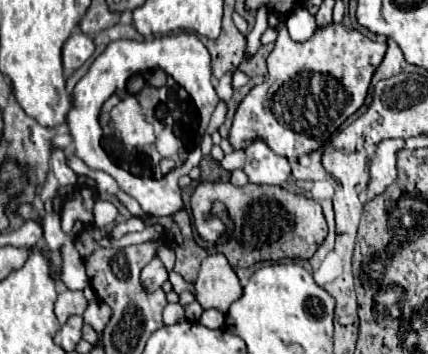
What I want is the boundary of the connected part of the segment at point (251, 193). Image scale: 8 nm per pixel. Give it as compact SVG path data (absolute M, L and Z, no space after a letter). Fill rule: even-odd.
M231 183L213 185L219 201L227 205L229 219L233 221L233 231L227 235L223 245L211 249L213 253L223 253L231 267L251 267L261 261L277 259L311 259L317 247L327 237L327 223L321 213L321 205L303 195L285 191L283 187L253 185L235 187Z

